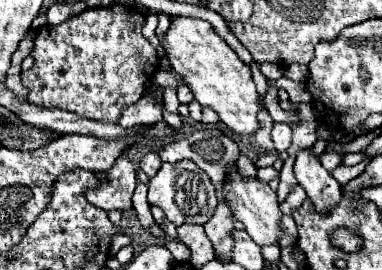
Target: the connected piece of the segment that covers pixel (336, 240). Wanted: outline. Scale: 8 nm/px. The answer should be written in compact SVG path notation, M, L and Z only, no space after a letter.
M336 228L332 232L332 238L330 240L332 240L332 246L334 248L340 248L342 252L348 252L348 254L362 250L360 238L356 236L356 232L352 232L348 228Z

